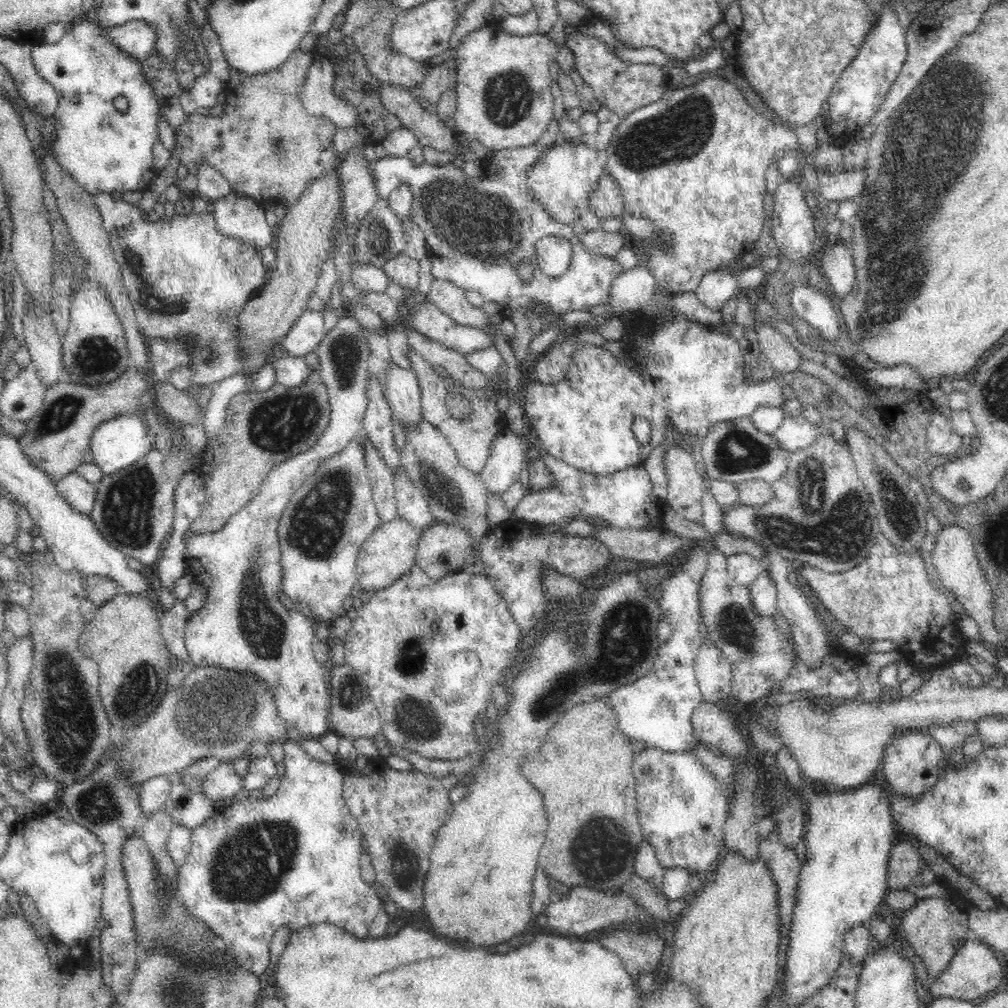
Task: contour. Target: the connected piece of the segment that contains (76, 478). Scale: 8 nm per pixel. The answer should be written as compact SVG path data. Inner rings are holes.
M70 472L56 485L60 497L76 512L91 516L97 498L97 486L77 474Z

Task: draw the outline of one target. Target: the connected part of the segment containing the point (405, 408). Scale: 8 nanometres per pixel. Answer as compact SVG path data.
M388 362L387 392L393 418L404 427L414 429L423 418L418 377L412 369L400 368Z

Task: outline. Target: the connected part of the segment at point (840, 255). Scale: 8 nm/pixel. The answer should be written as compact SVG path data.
M839 241L826 250L822 254L820 270L838 296L846 296L848 292L852 292L856 284L856 267L849 244Z

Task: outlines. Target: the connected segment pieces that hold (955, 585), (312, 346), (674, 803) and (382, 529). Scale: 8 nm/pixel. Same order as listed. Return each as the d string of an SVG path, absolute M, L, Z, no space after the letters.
M958 526L942 527L942 530L935 536L931 561L944 587L952 591L957 600L964 606L966 610L964 616L972 617L978 623L978 629L982 633L984 643L988 646L995 646L995 648L1000 650L1000 637L993 622L995 602L992 587L988 585L980 564L976 562L976 554L974 554L974 546L972 546L970 534L964 528L958 528Z
M308 309L292 324L291 330L282 340L284 351L290 356L304 358L308 352L316 350L317 345L326 333L322 310Z
M647 746L640 752L640 754L636 754L636 757L634 757L632 760L632 770L635 778L635 788L633 793L637 801L636 808L638 808L638 817L641 826L641 833L643 834L643 840L651 844L651 847L655 850L656 858L662 865L662 868L686 869L690 873L700 873L703 876L707 876L712 871L712 868L718 862L722 856L722 853L724 852L723 826L727 819L729 804L726 796L724 796L724 793L722 793L722 790L720 789L720 782L718 782L712 772L706 770L706 766L702 766L702 764L696 760L696 757L697 756L695 755L694 751L671 753L661 751L656 747Z
M398 517L386 524L378 525L378 528L368 536L360 548L356 568L358 589L371 593L382 590L408 573L409 569L415 566L415 556L421 532L414 525Z

